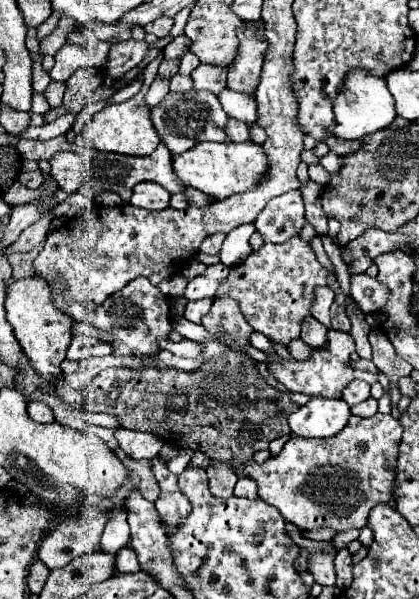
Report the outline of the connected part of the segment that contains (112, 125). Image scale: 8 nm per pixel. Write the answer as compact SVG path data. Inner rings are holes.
M161 50L158 56L144 69L143 85L134 98L130 98L130 100L126 100L122 104L110 104L104 110L96 112L88 120L88 124L86 124L84 132L82 132L84 140L88 140L98 150L120 152L120 154L128 154L128 156L148 156L158 148L160 136L158 136L158 132L156 132L156 128L154 128L154 124L150 120L150 110L146 106L145 95L158 72L163 58L164 52Z

